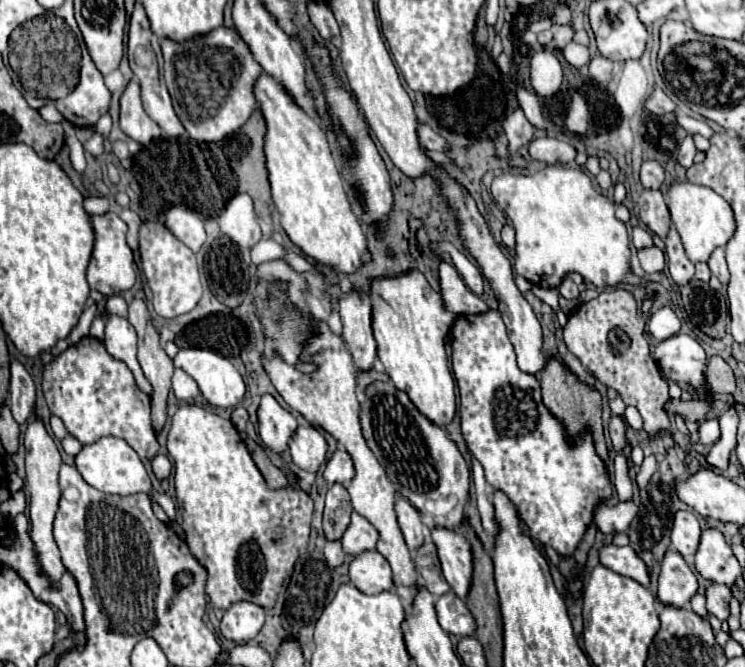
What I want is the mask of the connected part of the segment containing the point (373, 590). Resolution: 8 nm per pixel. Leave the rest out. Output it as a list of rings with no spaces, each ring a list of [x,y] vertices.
[[[364,551],[350,563],[350,581],[366,595],[376,595],[392,589],[390,563],[378,551]]]

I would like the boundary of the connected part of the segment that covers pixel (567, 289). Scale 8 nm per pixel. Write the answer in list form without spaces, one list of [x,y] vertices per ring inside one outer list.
[[[568,277],[562,281],[562,285],[558,287],[558,291],[560,291],[560,295],[566,297],[566,299],[576,299],[576,297],[579,296],[578,285],[576,285],[572,279],[568,279]]]

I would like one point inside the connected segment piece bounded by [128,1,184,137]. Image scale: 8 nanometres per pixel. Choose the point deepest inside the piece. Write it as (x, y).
(144, 51)

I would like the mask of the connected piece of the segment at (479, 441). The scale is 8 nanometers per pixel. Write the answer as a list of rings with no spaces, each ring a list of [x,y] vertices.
[[[498,311],[482,315],[460,315],[452,327],[452,371],[460,391],[462,435],[468,451],[486,471],[492,489],[500,489],[514,503],[522,525],[536,543],[550,545],[558,555],[572,555],[600,503],[612,497],[612,481],[606,461],[596,453],[592,431],[584,429],[580,441],[572,443],[566,435],[562,419],[550,413],[542,403],[540,381],[526,375],[518,363],[514,347],[508,339],[506,325]]]

